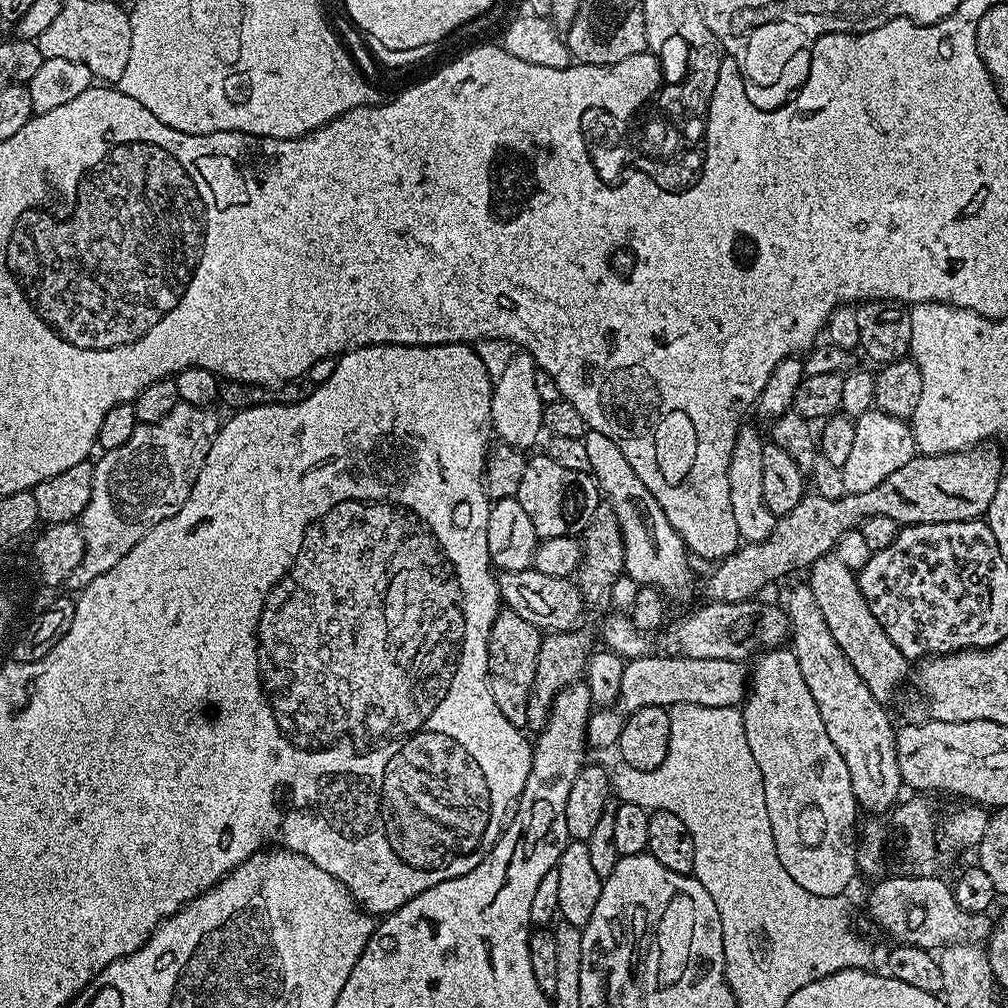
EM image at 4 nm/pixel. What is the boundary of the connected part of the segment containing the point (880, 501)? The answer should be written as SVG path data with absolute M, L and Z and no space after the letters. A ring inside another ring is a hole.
M969 446L962 452L947 452L941 456L917 454L910 462L906 462L906 466L898 466L898 470L894 470L894 474L890 474L890 478L886 478L886 482L878 482L878 486L874 486L874 490L849 492L840 500L822 498L817 494L805 494L798 502L798 506L794 506L794 510L790 510L790 514L777 519L774 530L762 542L758 544L745 543L715 565L716 570L709 574L708 581L704 584L703 599L708 602L752 600L755 597L756 588L764 588L767 584L782 579L787 572L792 572L795 568L801 568L801 570L811 568L815 560L829 555L835 549L842 534L857 531L866 518L889 516L901 526L981 519L988 511L990 502L994 498L994 490L1000 481L1000 474L1006 468L999 450L988 447L992 446Z

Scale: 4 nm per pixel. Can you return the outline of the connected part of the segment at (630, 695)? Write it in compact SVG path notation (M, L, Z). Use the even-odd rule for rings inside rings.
M679 654L663 655L631 657L625 663L614 708L593 711L588 720L587 736L591 747L615 747L619 743L626 716L638 709L645 709L646 706L672 708L677 704L690 704L710 709L726 709L739 707L747 697L750 670L743 661L690 659Z

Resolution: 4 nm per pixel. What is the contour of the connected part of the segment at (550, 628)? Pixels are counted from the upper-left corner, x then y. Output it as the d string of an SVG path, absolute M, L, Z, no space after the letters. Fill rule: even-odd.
M531 567L517 572L500 572L498 576L500 598L507 611L517 612L526 622L530 622L541 633L570 632L577 627L580 615L586 612L586 605L580 597L580 589L569 577L550 578Z

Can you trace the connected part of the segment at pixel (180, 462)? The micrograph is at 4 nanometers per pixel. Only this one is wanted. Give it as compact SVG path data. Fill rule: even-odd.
M181 402L162 418L162 422L150 422L149 424L137 423L134 434L123 446L104 452L101 460L94 464L94 486L90 486L90 502L86 502L86 510L82 510L79 518L79 526L82 532L84 553L82 562L68 575L67 587L73 590L85 588L98 574L106 574L110 566L114 566L121 558L126 558L158 522L178 514L182 510L182 502L190 498L190 490L198 478L198 474L204 465L206 454L212 445L212 438L218 434L222 420L212 413L211 407L199 408L193 404Z

